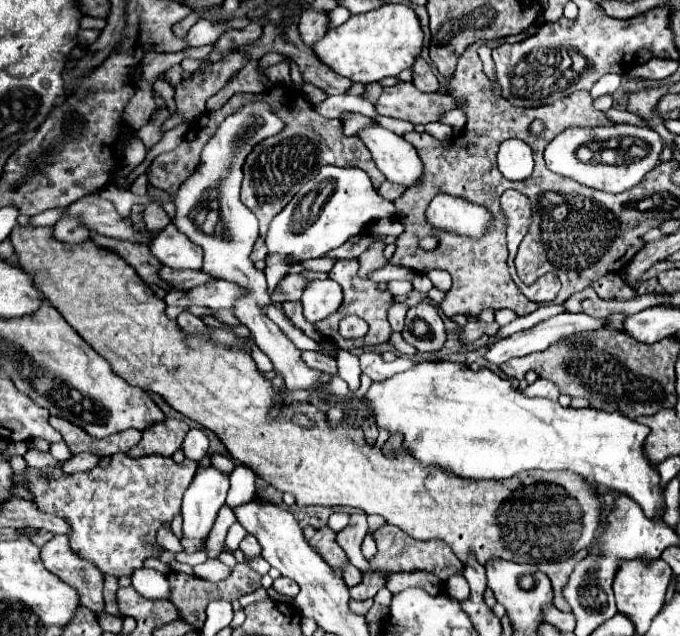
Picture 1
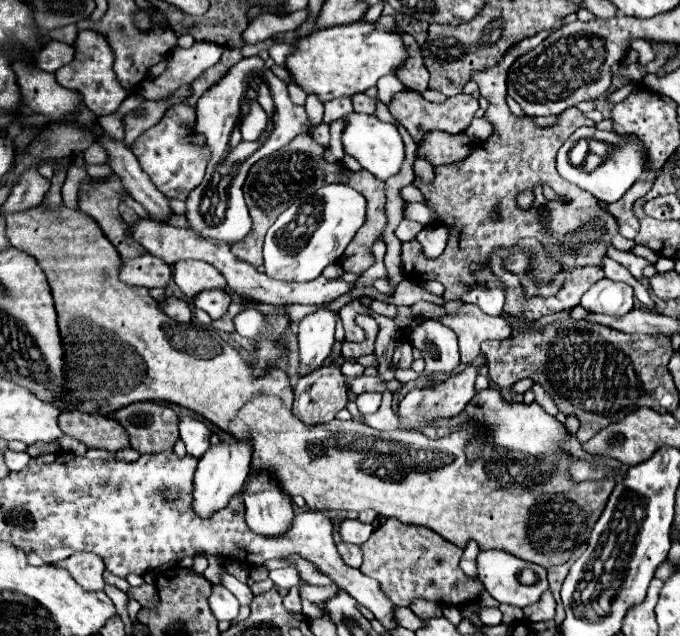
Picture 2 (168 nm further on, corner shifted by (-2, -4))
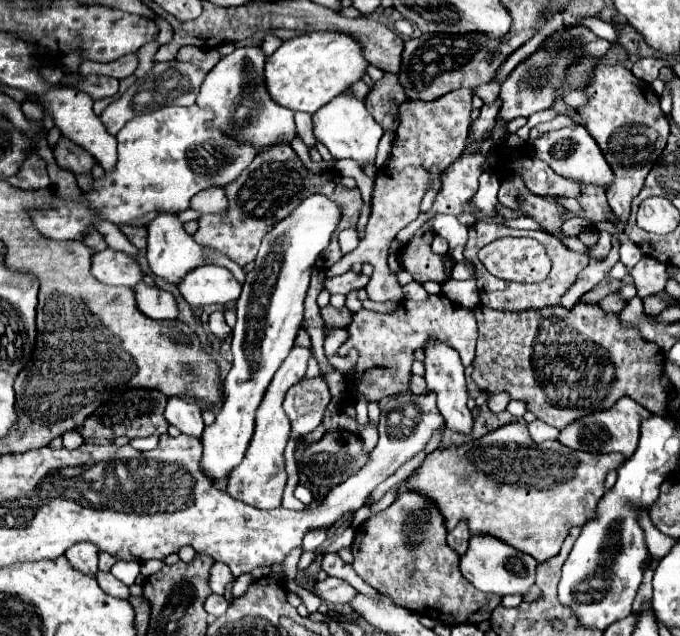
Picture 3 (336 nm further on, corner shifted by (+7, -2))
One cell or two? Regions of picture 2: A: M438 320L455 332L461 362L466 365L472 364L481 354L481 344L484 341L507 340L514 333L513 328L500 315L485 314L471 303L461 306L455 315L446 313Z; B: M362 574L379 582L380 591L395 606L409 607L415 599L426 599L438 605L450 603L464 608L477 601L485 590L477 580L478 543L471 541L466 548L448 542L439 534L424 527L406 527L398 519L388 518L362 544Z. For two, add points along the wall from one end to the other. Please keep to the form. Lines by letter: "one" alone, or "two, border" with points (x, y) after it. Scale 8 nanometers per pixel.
A: one
B: two, border (463, 549), (458, 562), (459, 567), (467, 576), (476, 579)

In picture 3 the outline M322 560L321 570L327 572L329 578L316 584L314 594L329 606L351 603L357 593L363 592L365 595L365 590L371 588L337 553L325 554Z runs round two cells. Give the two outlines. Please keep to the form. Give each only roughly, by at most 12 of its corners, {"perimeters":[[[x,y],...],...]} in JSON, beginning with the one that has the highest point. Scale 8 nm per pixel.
{"perimeters":[[[337,553],[325,554],[321,570],[358,593],[371,588]],[[340,578],[319,581],[314,594],[329,606],[351,603],[358,590]]]}

